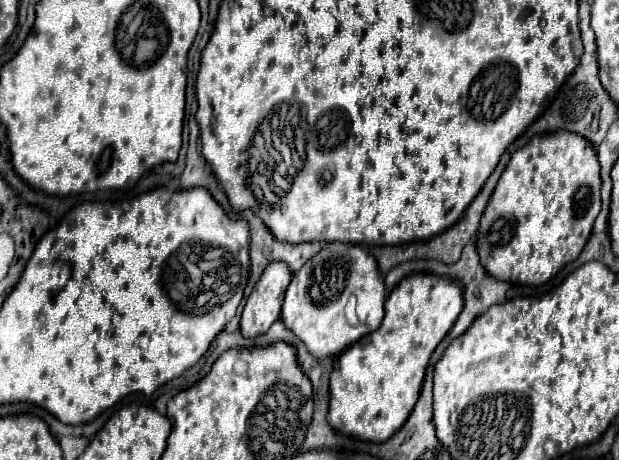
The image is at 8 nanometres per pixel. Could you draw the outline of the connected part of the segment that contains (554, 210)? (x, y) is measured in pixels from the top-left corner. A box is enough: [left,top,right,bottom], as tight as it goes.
[477,132,601,286]

